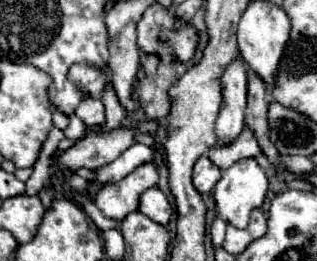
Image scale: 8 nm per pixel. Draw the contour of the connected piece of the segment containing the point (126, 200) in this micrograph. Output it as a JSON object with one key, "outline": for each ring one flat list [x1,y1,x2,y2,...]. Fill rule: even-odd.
{"outline":[[145,163,133,173,129,173,123,181,101,187,95,197,95,205,105,217,123,221,129,213,137,211,141,193,157,185,158,180,159,175,155,164]]}

